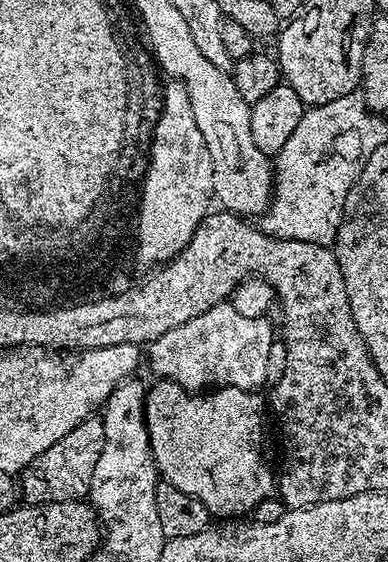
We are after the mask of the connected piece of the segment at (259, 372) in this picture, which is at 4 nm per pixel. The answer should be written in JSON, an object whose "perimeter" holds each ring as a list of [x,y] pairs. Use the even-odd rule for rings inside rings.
{"perimeter":[[[221,303],[202,311],[190,323],[182,323],[174,331],[166,331],[151,342],[146,361],[152,364],[157,378],[177,381],[189,391],[208,391],[213,387],[259,390],[266,382],[266,367],[274,340],[267,316],[246,319],[238,315],[231,303]]]}

